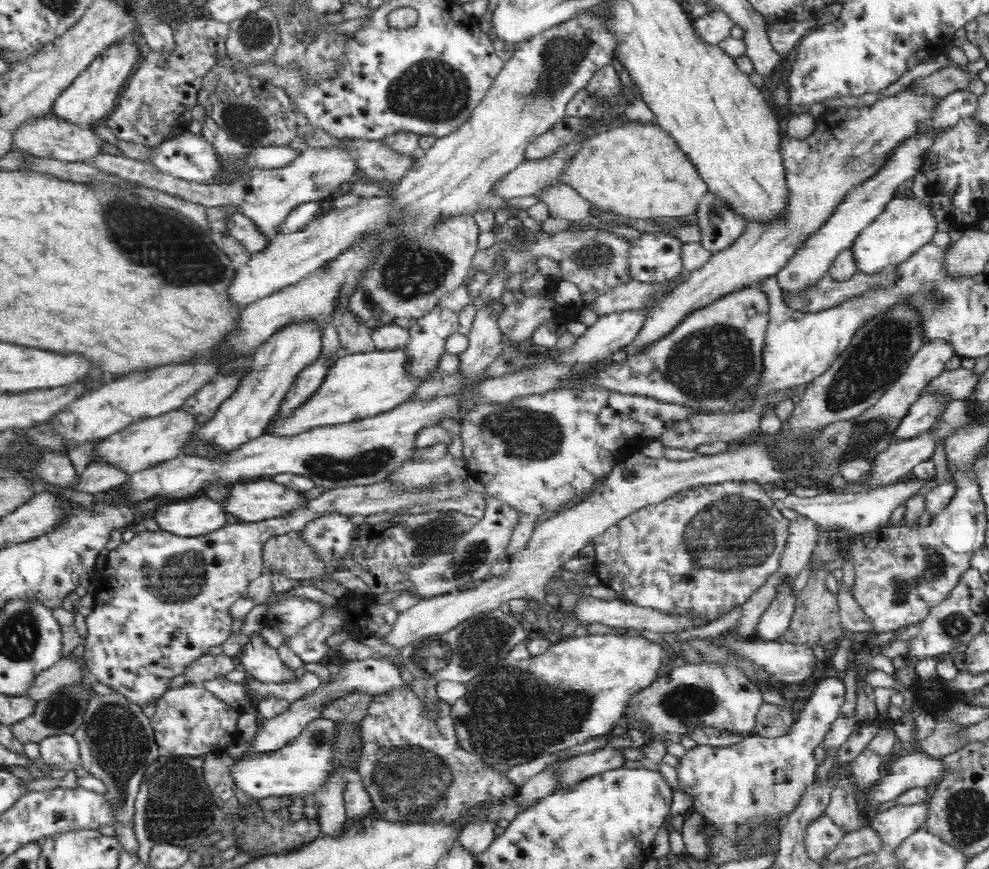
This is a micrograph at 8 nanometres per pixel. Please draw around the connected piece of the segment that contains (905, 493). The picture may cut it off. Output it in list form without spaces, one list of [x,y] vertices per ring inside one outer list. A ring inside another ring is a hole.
[[[910,475],[875,489],[858,492],[826,492],[814,497],[798,497],[790,493],[783,500],[779,500],[777,505],[795,510],[800,516],[808,517],[816,525],[824,527],[826,531],[842,528],[850,533],[861,533],[882,526],[900,504],[916,496],[922,488],[930,486],[930,482],[936,482],[936,475],[928,479]]]

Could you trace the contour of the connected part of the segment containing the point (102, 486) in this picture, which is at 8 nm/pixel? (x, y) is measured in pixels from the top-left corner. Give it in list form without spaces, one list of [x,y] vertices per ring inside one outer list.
[[[105,462],[88,464],[84,472],[78,477],[76,492],[80,494],[98,495],[126,482],[127,476]]]

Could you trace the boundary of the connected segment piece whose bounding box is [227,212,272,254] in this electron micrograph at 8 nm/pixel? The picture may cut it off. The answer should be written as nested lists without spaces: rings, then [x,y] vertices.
[[[241,212],[232,214],[228,222],[228,233],[242,243],[252,254],[258,254],[270,246],[270,235],[266,235],[250,217]]]

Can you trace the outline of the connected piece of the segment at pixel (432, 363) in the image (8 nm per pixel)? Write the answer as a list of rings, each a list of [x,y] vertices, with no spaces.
[[[440,305],[410,326],[412,343],[406,348],[411,359],[410,372],[415,378],[425,379],[438,366],[447,340],[459,332],[459,327],[459,313]]]

